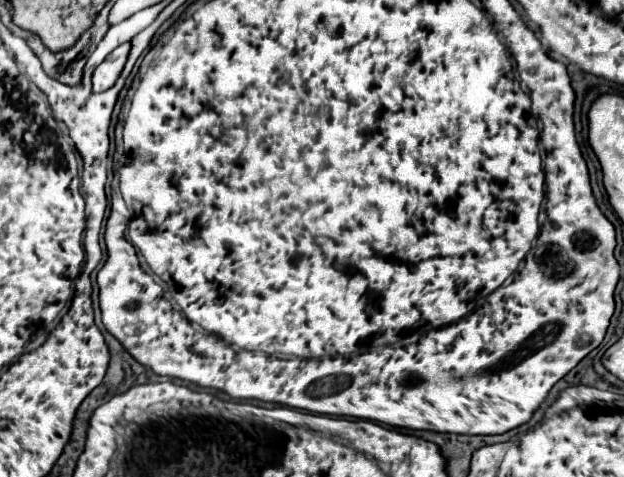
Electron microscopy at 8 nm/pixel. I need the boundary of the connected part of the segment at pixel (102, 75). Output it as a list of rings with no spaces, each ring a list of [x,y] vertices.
[[[125,42],[121,46],[117,46],[95,70],[93,74],[93,92],[101,92],[101,90],[107,90],[111,88],[117,78],[121,76],[123,68],[125,68],[125,62],[127,62],[127,56],[129,56],[129,50],[131,50],[131,42]]]

